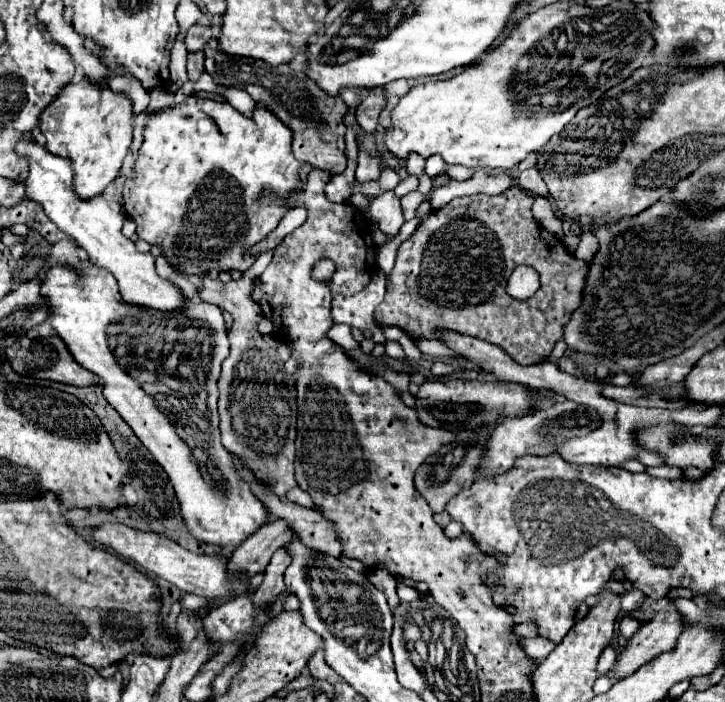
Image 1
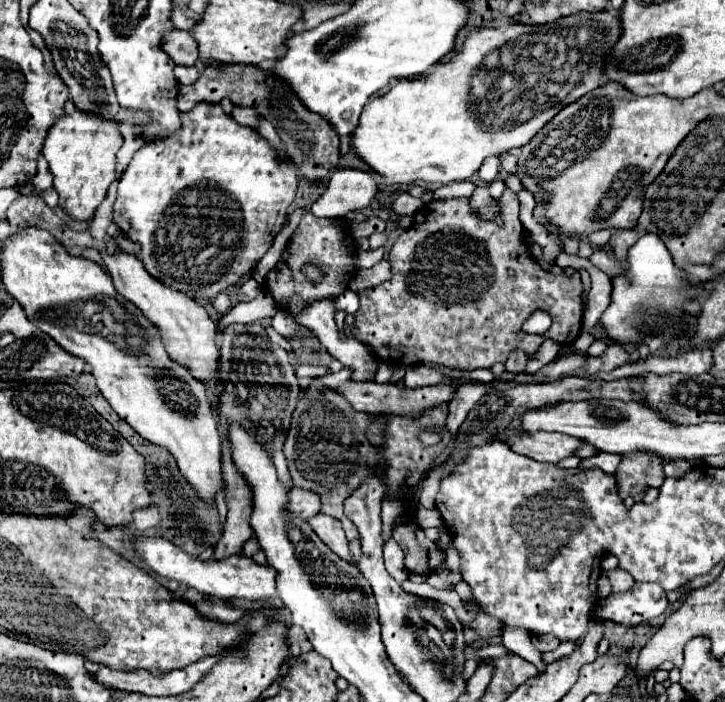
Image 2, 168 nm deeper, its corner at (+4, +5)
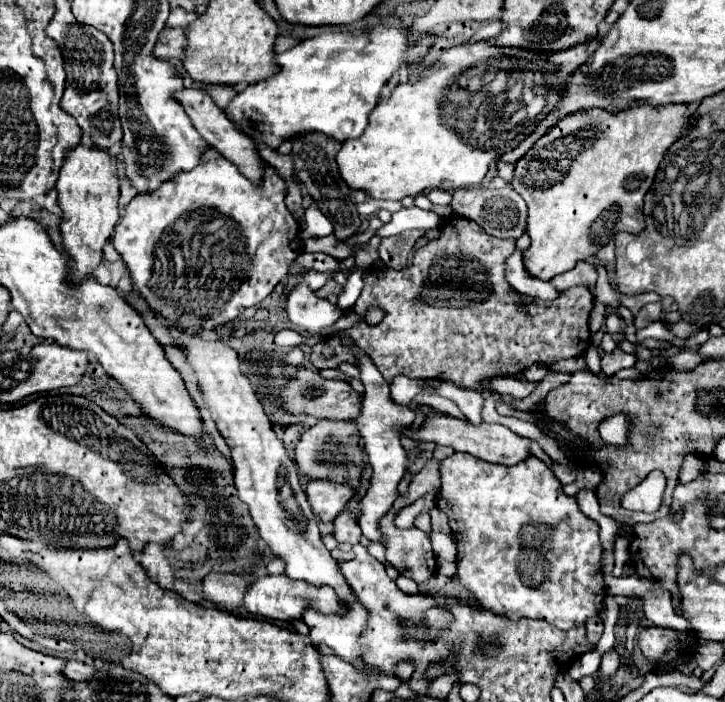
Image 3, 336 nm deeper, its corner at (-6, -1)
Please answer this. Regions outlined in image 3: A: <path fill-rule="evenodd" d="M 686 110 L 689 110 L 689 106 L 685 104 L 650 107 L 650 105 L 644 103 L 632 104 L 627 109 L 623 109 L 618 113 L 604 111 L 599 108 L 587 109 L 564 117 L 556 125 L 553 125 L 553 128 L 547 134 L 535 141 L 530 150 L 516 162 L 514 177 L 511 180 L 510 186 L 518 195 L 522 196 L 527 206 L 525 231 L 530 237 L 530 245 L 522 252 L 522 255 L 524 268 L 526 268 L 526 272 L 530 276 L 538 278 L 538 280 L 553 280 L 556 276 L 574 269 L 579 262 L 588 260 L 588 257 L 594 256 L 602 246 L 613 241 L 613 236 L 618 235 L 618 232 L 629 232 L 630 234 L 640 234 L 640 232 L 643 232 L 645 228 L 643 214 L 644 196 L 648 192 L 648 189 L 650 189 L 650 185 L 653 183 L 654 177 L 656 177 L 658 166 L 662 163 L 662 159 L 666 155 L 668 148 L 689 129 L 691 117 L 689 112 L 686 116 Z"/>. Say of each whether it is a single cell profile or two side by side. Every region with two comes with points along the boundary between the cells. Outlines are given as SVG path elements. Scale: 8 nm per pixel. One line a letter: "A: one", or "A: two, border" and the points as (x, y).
A: one

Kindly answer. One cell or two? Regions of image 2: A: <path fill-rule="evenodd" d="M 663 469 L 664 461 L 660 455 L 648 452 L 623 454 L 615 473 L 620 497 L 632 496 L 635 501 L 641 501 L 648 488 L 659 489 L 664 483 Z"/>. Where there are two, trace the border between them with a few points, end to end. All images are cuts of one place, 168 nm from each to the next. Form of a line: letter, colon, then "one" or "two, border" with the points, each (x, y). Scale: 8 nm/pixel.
A: one

